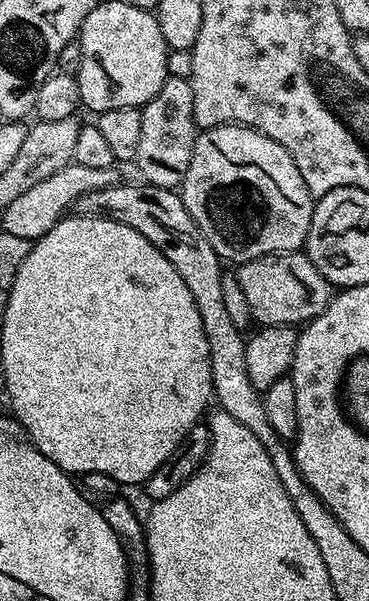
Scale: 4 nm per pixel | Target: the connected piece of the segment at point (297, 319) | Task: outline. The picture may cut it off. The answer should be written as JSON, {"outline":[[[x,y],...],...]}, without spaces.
{"outline":[[[303,251],[281,252],[275,256],[259,256],[245,260],[235,269],[238,286],[246,294],[253,321],[260,326],[283,324],[304,326],[328,309],[334,295],[334,285],[321,274]]]}

